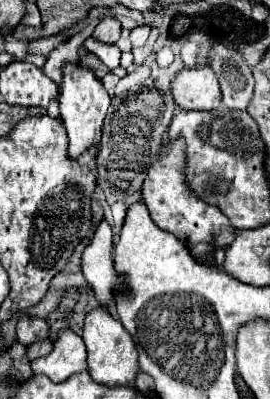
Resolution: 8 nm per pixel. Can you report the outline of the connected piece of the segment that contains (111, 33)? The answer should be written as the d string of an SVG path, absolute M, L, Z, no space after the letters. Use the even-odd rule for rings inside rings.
M104 18L104 20L96 26L92 38L98 40L98 42L104 42L104 44L116 44L116 40L120 38L120 30L122 30L122 26L120 26L118 20L114 20L114 18Z

